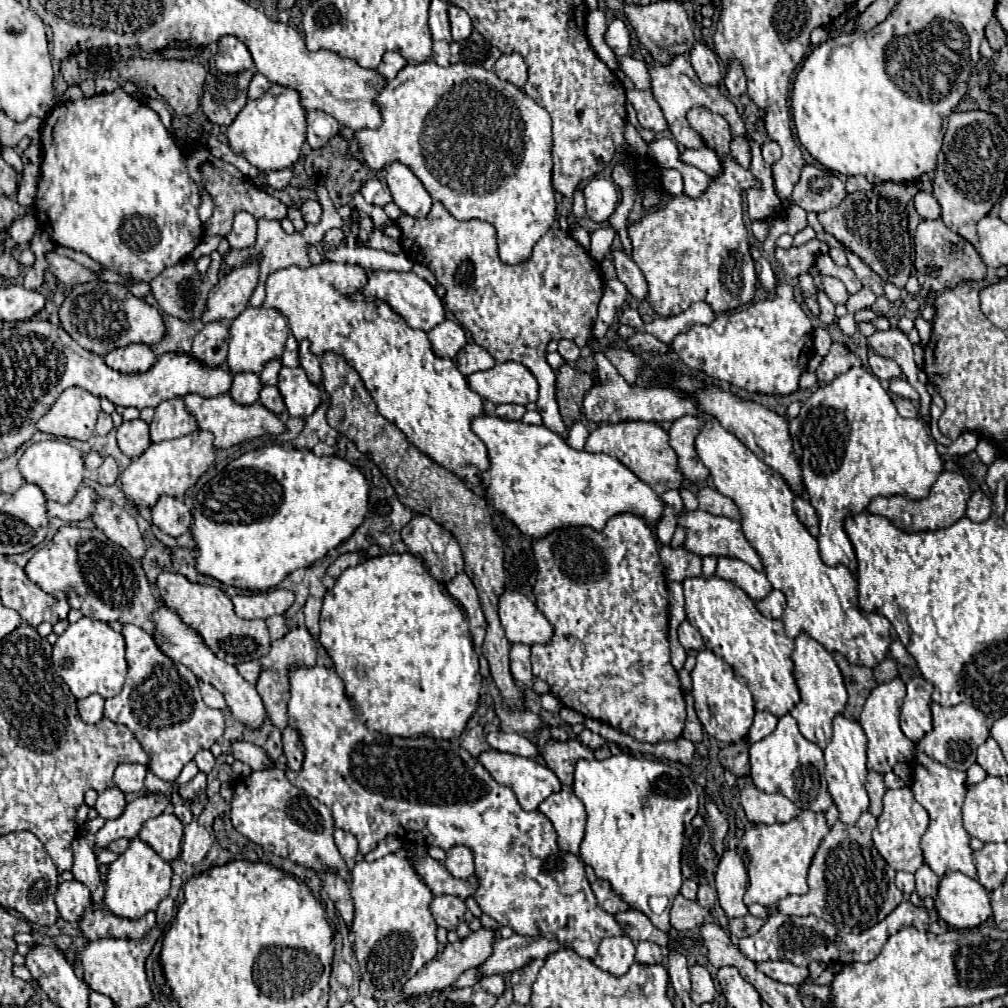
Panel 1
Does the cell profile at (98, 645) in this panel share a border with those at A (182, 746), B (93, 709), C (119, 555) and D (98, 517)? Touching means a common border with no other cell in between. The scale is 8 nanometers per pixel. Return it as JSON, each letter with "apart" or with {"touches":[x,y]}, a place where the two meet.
{"A":{"touches":[127,669]},"B":{"touches":[90,694]},"C":{"touches":[96,619]},"D":"apart"}

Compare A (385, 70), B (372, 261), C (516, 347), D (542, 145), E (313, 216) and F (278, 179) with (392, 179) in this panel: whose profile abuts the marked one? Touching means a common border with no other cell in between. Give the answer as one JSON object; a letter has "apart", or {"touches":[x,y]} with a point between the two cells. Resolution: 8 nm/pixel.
{"A":"apart","B":"apart","C":{"touches":[420,218]},"D":{"touches":[414,175]},"E":"apart","F":"apart"}

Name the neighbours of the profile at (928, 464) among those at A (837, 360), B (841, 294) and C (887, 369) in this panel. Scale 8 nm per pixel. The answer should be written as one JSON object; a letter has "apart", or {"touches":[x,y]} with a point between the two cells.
{"A":{"touches":[840,374]},"B":"apart","C":{"touches":[876,376]}}

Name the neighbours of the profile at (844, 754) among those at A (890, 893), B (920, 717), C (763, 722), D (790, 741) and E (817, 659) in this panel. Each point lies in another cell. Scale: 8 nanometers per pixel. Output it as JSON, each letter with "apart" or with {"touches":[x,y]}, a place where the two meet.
{"A":{"touches":[856,820]},"B":"apart","C":"apart","D":{"touches":[825,779]},"E":{"touches":[832,729]}}

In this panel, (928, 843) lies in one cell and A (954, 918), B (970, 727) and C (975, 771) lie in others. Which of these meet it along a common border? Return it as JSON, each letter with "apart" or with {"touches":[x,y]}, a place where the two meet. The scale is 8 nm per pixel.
{"A":{"touches":[962,873]},"B":{"touches":[938,761]},"C":{"touches":[965,779]}}

